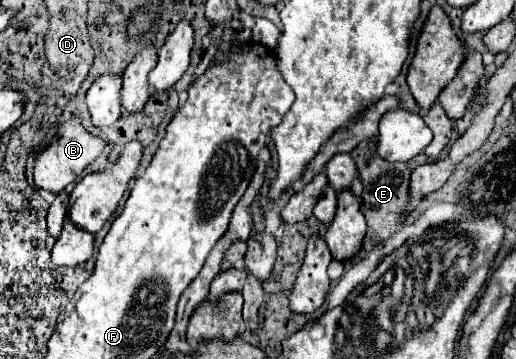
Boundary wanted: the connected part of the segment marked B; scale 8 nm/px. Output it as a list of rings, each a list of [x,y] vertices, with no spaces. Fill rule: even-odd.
[[[77,119],[59,125],[57,135],[51,141],[51,145],[37,155],[35,169],[33,169],[35,185],[39,189],[45,189],[45,191],[57,195],[67,185],[71,185],[77,177],[81,177],[81,173],[103,153],[103,147],[105,147],[105,141],[95,137],[95,135],[91,135],[91,133],[87,133]]]

